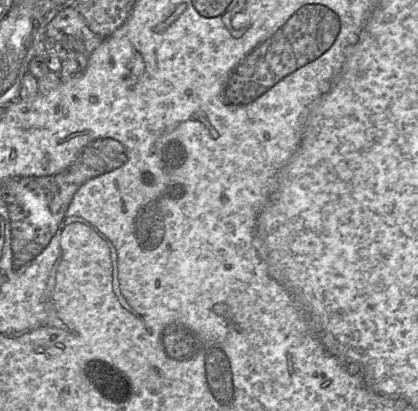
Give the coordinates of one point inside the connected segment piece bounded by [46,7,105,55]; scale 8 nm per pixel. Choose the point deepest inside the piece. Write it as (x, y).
(68, 27)

